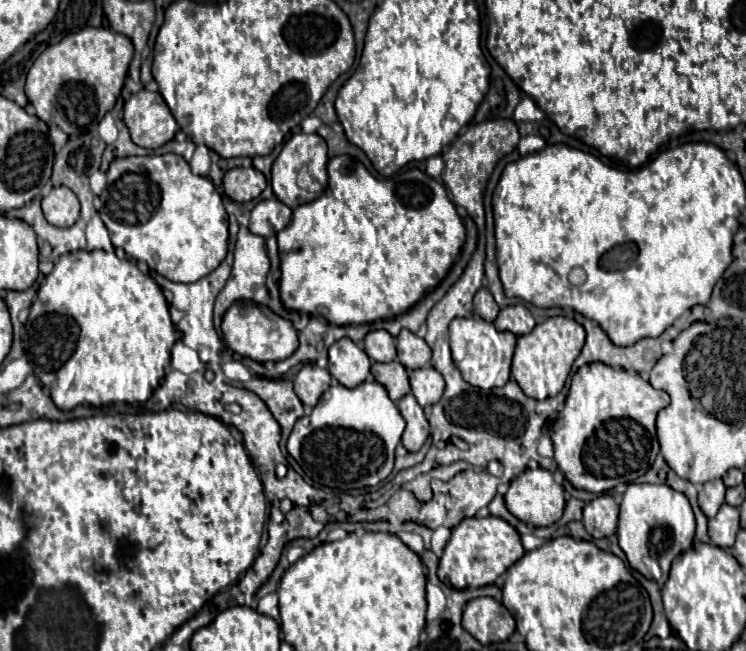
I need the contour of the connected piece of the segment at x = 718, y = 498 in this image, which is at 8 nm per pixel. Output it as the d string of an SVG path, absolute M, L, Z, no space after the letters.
M720 478L706 482L702 486L702 492L698 494L698 504L708 518L712 518L716 514L716 510L724 504L724 494L726 494L726 486Z

